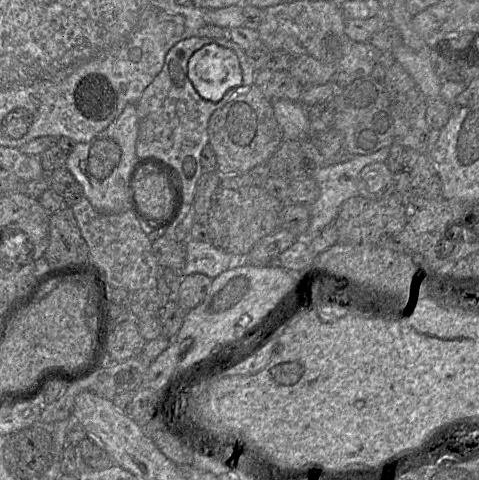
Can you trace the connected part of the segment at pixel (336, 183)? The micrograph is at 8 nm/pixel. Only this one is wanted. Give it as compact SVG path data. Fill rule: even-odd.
M385 147L371 155L351 157L341 163L323 167L314 173L312 178L319 187L320 195L314 203L307 205L309 208L310 224L303 236L304 239L312 239L326 226L334 223L342 204L346 200L358 196L357 177L361 170L369 164L386 162L389 152L390 147Z

